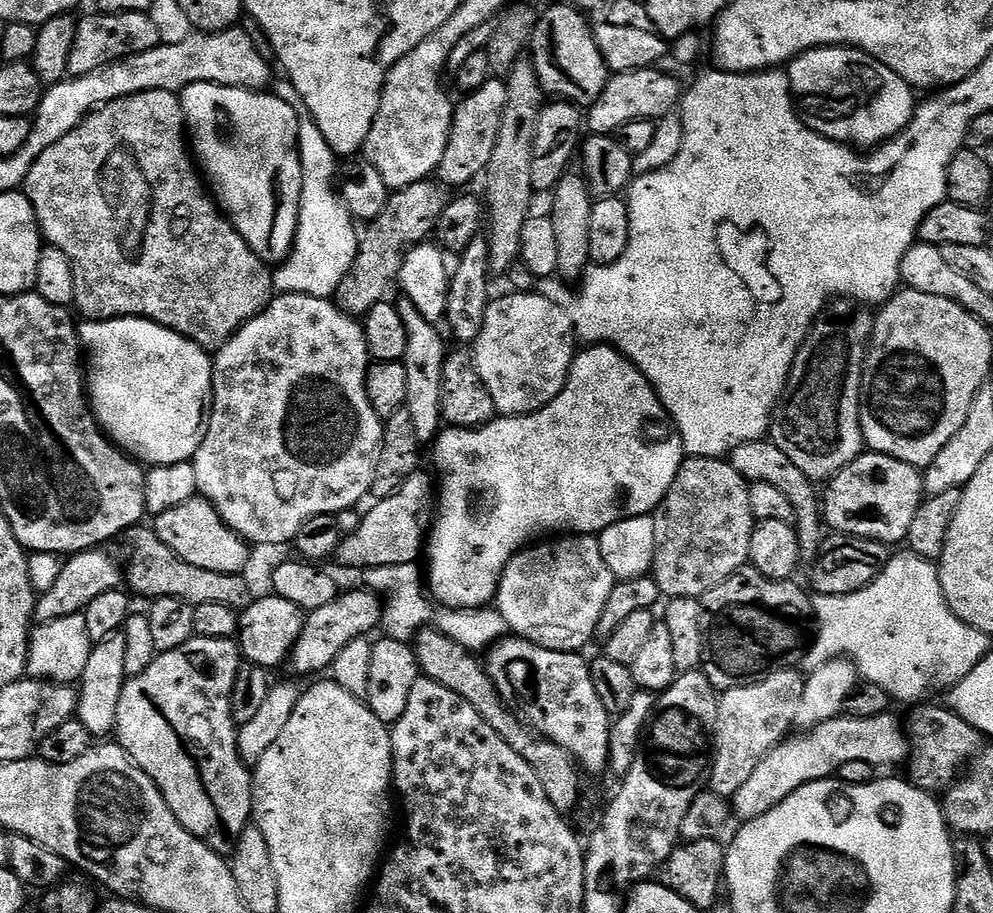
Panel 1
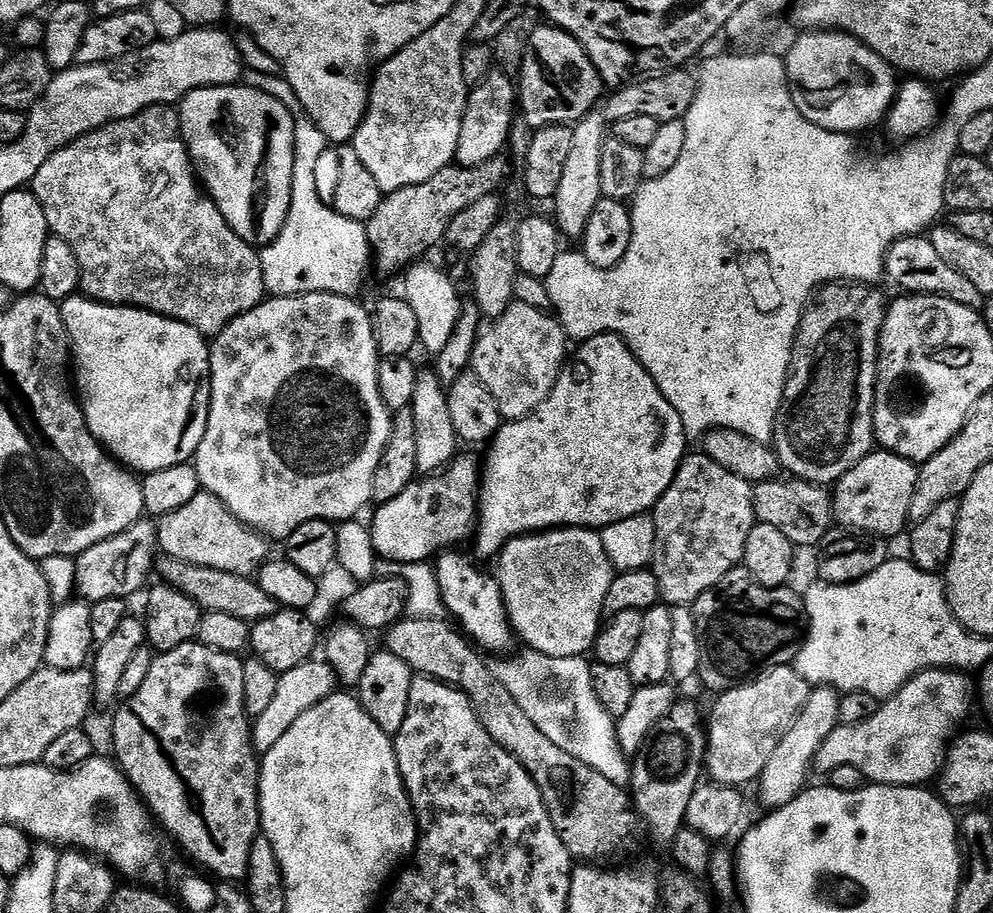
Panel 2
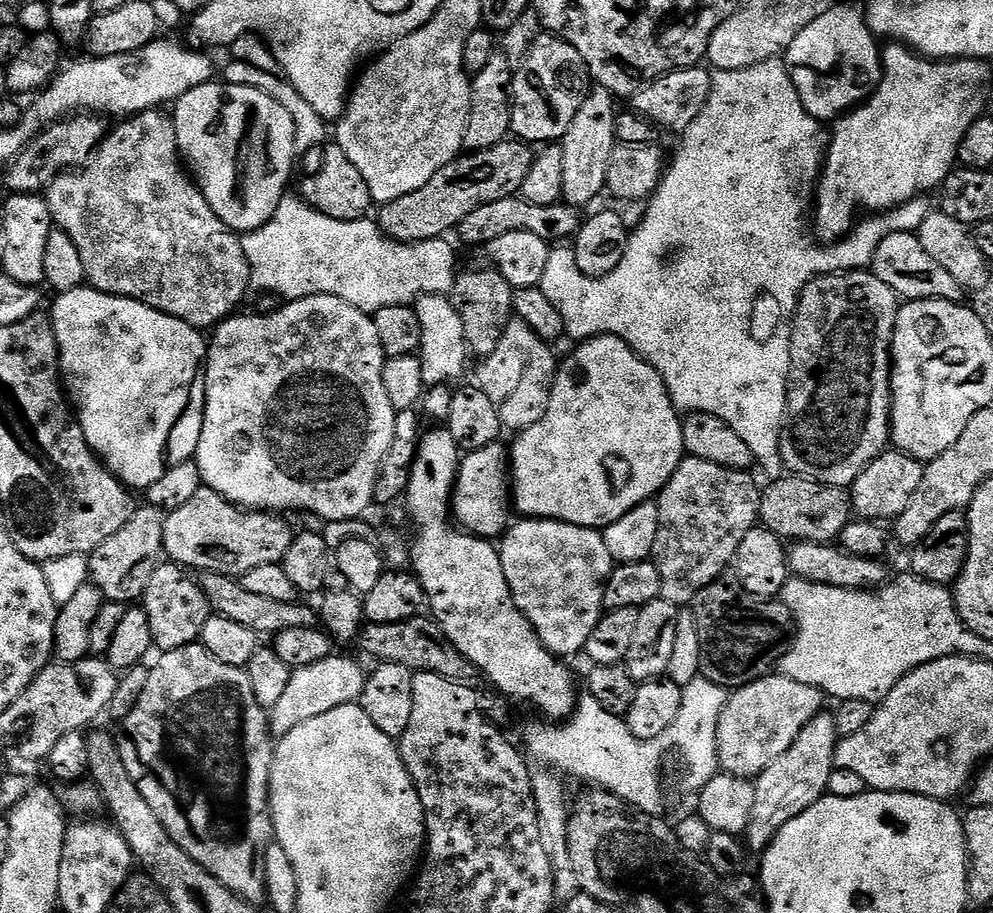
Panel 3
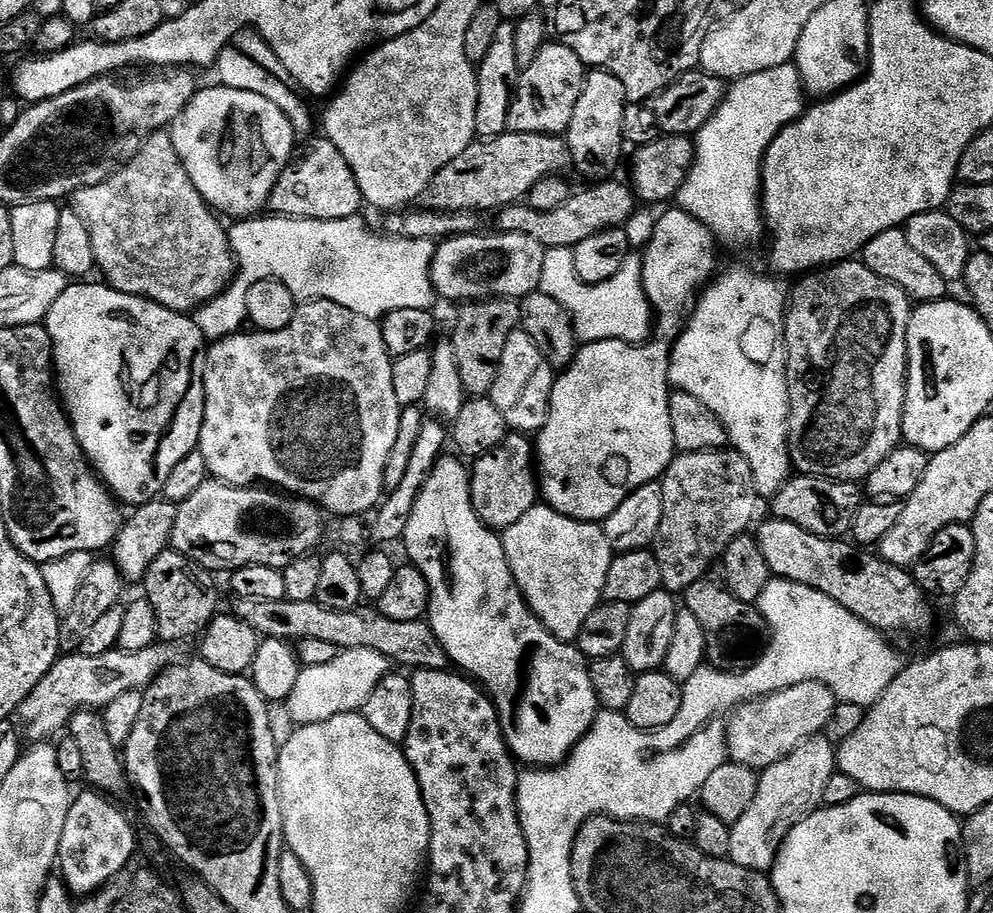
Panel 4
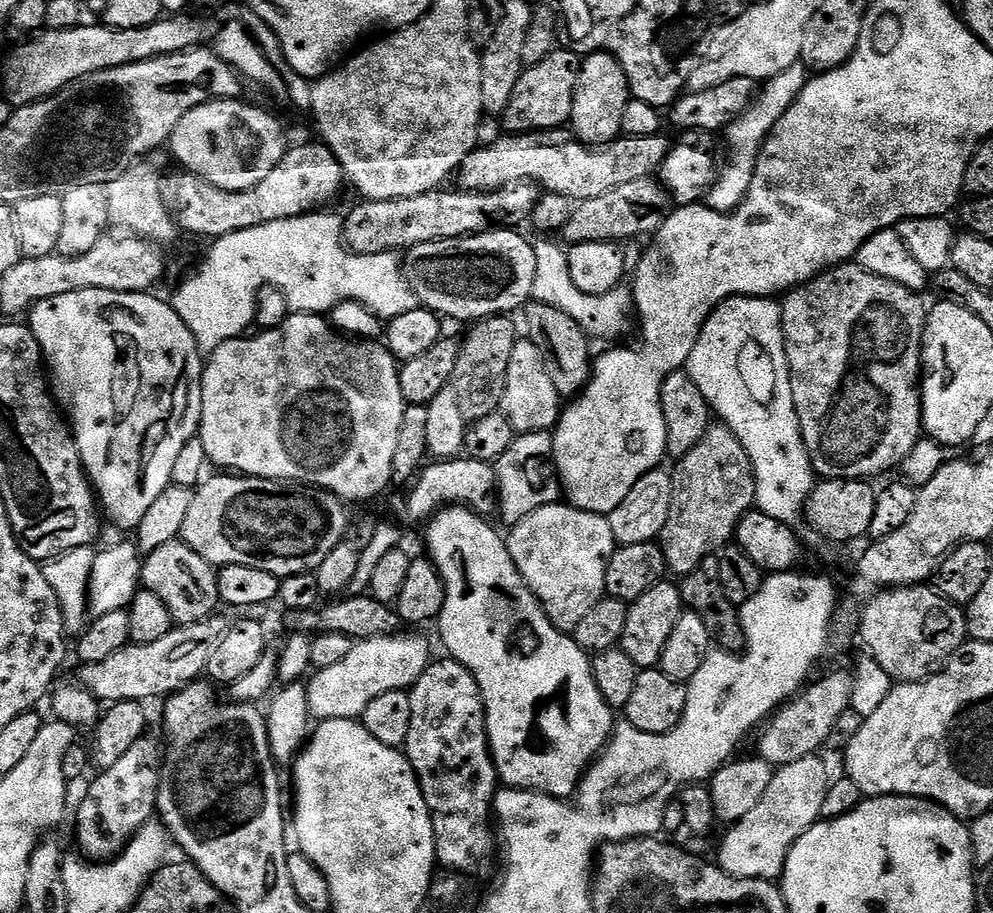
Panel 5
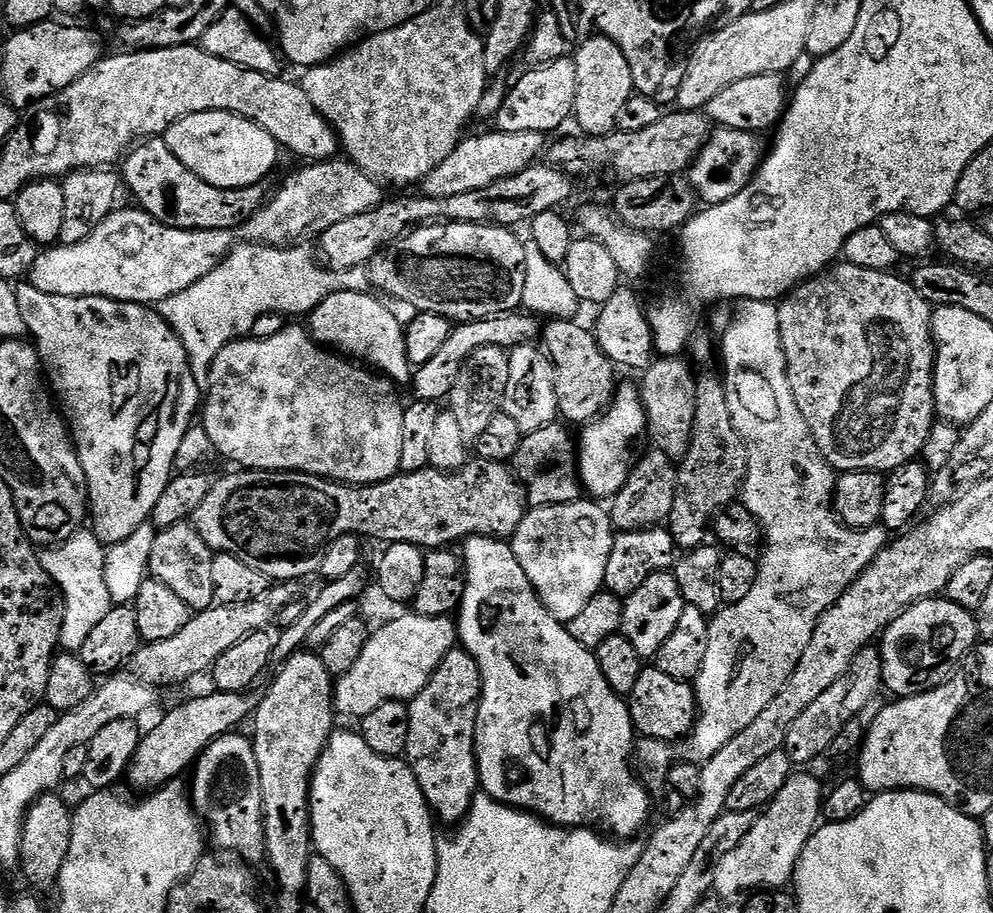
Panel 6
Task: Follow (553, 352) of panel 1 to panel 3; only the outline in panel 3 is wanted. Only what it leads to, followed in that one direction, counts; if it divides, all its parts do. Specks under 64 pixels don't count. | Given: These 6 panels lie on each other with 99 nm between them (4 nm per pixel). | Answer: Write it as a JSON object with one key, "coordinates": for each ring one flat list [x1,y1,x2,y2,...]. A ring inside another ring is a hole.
{"coordinates":[[513,318,506,326,498,346,494,346,494,354,483,357,477,363,480,365,476,368,475,387,480,388,482,394,486,394,486,398,490,398,490,402,494,402,494,410,498,410,501,425,507,431,509,428,512,434,519,434,530,426,534,426,534,422,538,422,542,418,542,414,546,414,546,410,550,406,552,383,556,377,558,367,558,356,556,360,555,354,552,353,552,348,553,345,538,334,534,334,534,330,530,330,530,326,526,326,526,322]]}

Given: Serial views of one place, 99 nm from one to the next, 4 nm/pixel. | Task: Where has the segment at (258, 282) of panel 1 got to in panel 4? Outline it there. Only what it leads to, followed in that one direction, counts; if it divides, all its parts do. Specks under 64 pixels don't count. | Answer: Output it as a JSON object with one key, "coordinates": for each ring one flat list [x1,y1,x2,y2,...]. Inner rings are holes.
{"coordinates":[[167,131,149,136,133,160,98,186,73,192,70,204,90,230,99,275,105,276,101,277,108,287,122,294,161,304,175,312,192,314,221,296,238,271,232,244,228,241,228,228,220,225,221,217,209,208,194,182,190,182,190,174,186,174,186,166,182,166]]}

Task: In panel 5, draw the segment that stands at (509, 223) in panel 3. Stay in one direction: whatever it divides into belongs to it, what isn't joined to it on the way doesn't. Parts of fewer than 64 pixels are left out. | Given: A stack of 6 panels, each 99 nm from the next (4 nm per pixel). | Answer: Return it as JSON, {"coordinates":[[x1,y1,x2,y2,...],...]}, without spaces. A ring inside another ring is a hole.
{"coordinates":[[638,178,638,182,626,182,626,186,618,186,610,190,610,194,601,194,599,198,579,201,572,217,564,226,562,240,565,245,585,244,586,242,621,242,632,240,635,236,651,237,662,226,662,222,674,207,674,201,662,184,652,178]]}

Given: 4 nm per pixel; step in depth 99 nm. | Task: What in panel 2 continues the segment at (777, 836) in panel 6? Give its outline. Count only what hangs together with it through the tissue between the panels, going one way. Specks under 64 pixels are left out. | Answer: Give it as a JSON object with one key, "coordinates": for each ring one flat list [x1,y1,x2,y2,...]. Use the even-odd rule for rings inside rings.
{"coordinates":[[816,686,809,691,806,706,782,738,778,750,770,754,770,762,766,762,764,772,760,775,758,787,760,800,765,804,765,809,775,810,786,806,804,791,809,783,808,771,810,773,813,771,818,750,822,750,822,742,826,742,826,738,830,738,830,734,840,724,838,718,840,697,841,693,834,688]]}

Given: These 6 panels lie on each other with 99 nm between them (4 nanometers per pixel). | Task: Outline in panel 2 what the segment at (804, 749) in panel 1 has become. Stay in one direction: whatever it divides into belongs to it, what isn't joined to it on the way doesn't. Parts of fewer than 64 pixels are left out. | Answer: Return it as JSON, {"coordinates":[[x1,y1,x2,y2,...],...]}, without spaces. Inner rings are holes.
{"coordinates":[[951,668,919,672,898,694,881,703,874,718,854,726,836,727,822,742,822,750,818,750,815,771,827,774,838,770,838,766,854,766,854,770,862,770,865,781,874,784,899,788,931,785,931,780,933,783,944,769,948,749,967,725,964,723,977,700,973,677,967,672]]}

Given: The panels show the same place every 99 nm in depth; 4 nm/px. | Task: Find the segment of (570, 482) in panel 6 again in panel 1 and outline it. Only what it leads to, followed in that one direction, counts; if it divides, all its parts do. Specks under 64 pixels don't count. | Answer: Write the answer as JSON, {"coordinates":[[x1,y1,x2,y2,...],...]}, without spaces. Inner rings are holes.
{"coordinates":[[418,470,410,477,393,496,387,496,385,500,377,500,371,506,372,509,366,511,360,517,358,530,347,533,341,539,339,547,336,549,335,559,340,559,348,568,363,570,366,568,377,568,378,566,402,566,403,564,416,564,421,559,422,549,426,544,426,520,424,524,424,507,428,504,428,491,434,488,434,484,428,481,428,476,424,470]]}

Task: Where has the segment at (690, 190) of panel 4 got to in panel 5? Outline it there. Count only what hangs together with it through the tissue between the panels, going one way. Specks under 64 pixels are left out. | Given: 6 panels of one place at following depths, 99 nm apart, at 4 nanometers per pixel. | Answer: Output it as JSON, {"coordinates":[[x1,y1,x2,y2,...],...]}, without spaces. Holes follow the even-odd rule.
{"coordinates":[[803,63,790,66,790,70,782,70,782,74,773,76,759,89,751,108,745,110,737,120,733,120,726,129,728,135,728,152,726,148,726,163,717,175,716,185,708,192,706,203,716,212,733,212,737,206,744,203,744,195,750,190,750,182,756,173,756,163,760,157,762,146,774,126,790,110,790,106,798,98,798,94,808,83,810,72]]}

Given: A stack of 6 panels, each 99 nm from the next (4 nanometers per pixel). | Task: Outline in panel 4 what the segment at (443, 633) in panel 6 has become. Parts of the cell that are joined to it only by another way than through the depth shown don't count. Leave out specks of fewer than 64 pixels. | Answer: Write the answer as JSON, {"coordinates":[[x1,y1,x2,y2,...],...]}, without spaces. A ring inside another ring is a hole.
{"coordinates":[[343,649,334,658,334,662,325,662,322,666,301,667,298,683,286,701,288,716,293,725,303,726,314,722,326,722,338,714,360,712,366,698,374,691,374,686,390,671,390,661,376,650]]}

